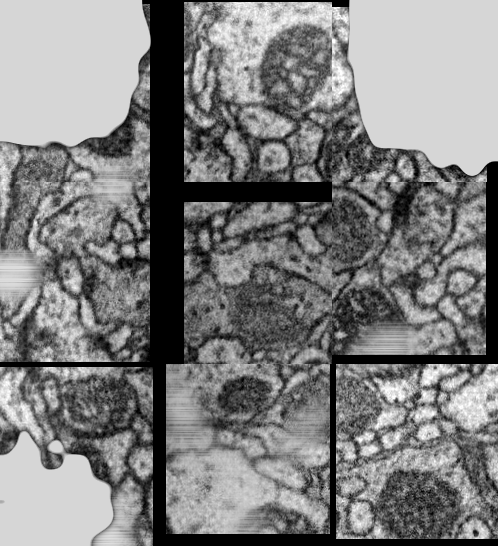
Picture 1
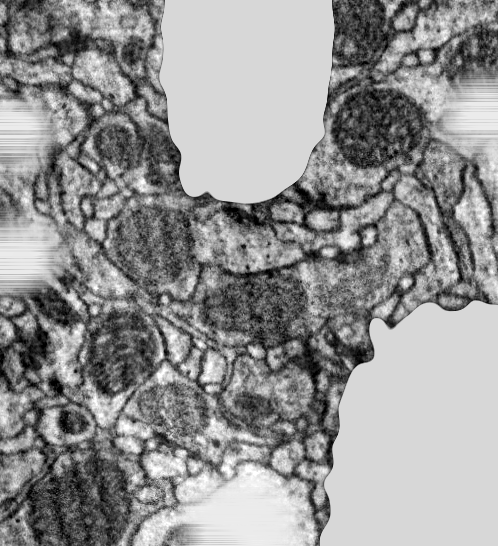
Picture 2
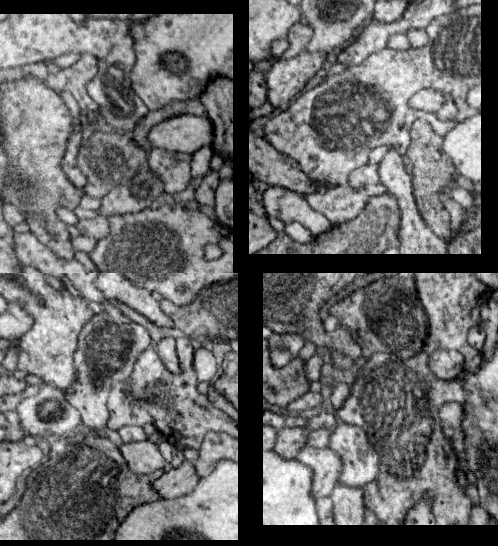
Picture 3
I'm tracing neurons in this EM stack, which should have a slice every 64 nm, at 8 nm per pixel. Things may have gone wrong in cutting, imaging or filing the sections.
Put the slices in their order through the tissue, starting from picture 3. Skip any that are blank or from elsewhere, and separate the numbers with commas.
3, 2, 1

